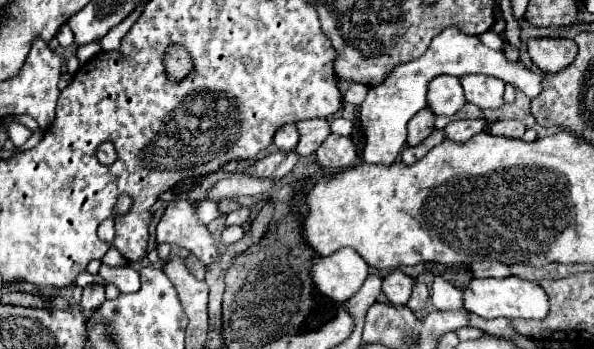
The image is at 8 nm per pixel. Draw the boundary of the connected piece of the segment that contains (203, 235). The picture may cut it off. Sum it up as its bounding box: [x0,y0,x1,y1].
[157,201,243,265]

